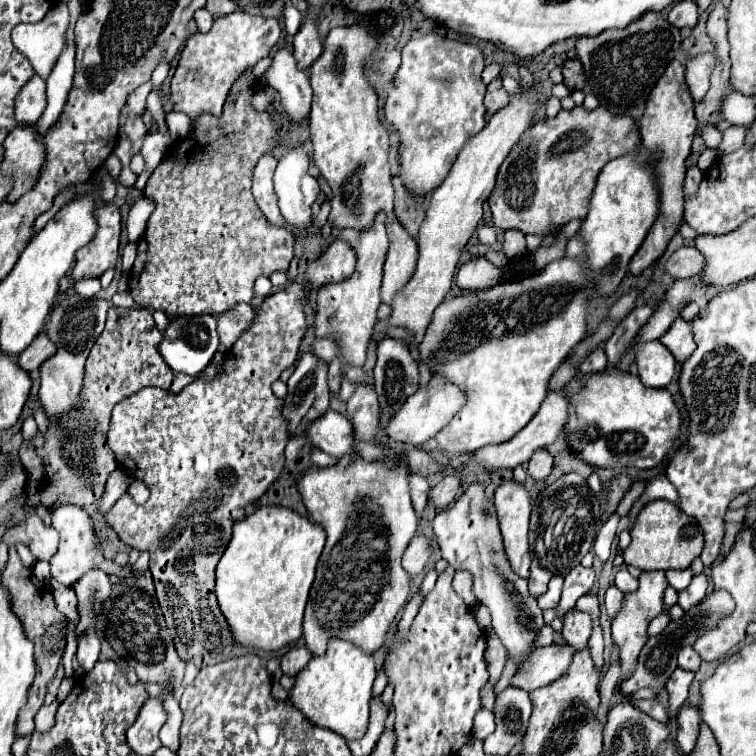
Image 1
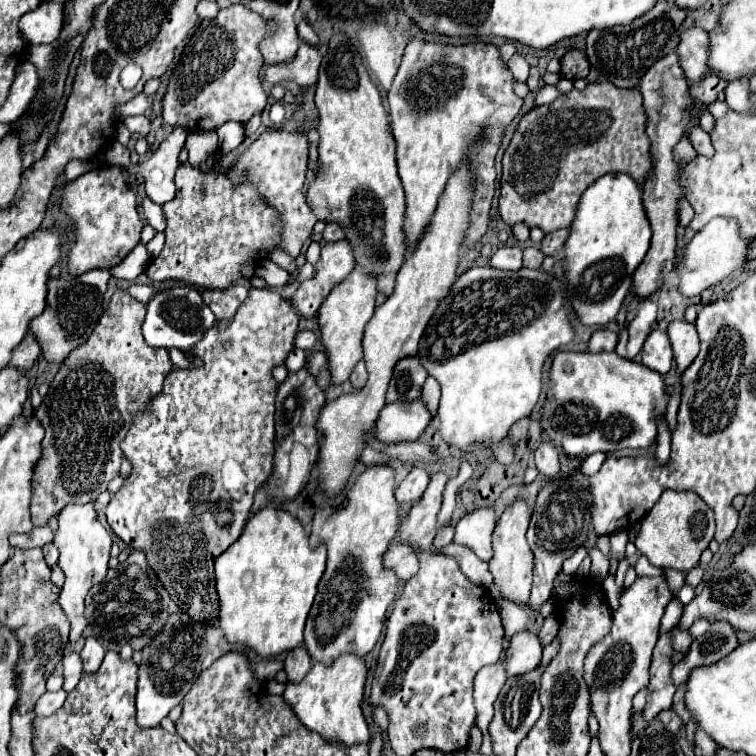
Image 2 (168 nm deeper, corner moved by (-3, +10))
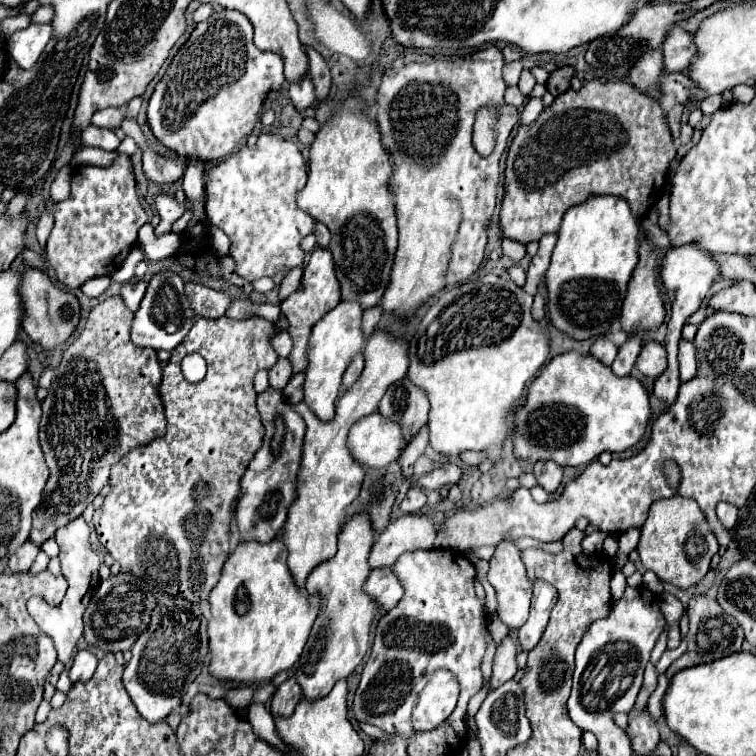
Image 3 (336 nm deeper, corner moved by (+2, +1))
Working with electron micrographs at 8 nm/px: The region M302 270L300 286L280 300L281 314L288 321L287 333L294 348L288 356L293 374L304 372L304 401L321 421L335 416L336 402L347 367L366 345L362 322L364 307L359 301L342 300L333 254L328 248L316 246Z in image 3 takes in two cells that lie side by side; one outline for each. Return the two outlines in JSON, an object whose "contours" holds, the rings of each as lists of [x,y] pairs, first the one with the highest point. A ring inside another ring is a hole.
{"contours":[[[[316,246],[310,254],[309,262],[302,270],[300,286],[287,298],[280,300],[281,314],[288,321],[287,333],[291,336],[294,348],[288,356],[293,374],[305,372],[308,364],[308,347],[312,329],[318,321],[342,301],[341,284],[337,279],[333,254],[328,248]]],[[[342,300],[329,313],[326,313],[312,329],[303,391],[305,403],[321,421],[330,421],[335,416],[343,375],[353,358],[362,352],[366,345],[362,329],[363,313],[364,307],[359,301]]]]}

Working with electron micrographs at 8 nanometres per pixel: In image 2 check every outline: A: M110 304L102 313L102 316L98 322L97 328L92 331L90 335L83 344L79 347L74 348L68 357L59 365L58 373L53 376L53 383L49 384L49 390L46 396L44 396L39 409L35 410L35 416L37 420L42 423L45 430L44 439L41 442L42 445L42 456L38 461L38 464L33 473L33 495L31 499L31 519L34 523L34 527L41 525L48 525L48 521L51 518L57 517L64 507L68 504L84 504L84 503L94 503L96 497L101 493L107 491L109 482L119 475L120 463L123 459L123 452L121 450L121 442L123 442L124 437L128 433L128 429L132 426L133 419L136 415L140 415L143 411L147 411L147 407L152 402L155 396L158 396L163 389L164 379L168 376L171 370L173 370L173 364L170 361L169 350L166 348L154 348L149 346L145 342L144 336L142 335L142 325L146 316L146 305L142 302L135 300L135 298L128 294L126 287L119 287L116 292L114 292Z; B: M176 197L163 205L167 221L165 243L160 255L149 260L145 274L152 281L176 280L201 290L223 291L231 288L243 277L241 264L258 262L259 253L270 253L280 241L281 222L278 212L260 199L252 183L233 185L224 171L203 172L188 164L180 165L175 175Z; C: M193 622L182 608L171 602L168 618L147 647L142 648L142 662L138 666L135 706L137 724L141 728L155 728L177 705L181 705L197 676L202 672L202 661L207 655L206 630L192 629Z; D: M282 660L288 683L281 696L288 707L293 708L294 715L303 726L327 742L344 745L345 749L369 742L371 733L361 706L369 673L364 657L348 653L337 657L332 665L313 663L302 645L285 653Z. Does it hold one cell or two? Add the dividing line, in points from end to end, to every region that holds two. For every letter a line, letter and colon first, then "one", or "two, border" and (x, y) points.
A: one
B: one
C: one
D: two, border (313, 663), (299, 682), (288, 683)

